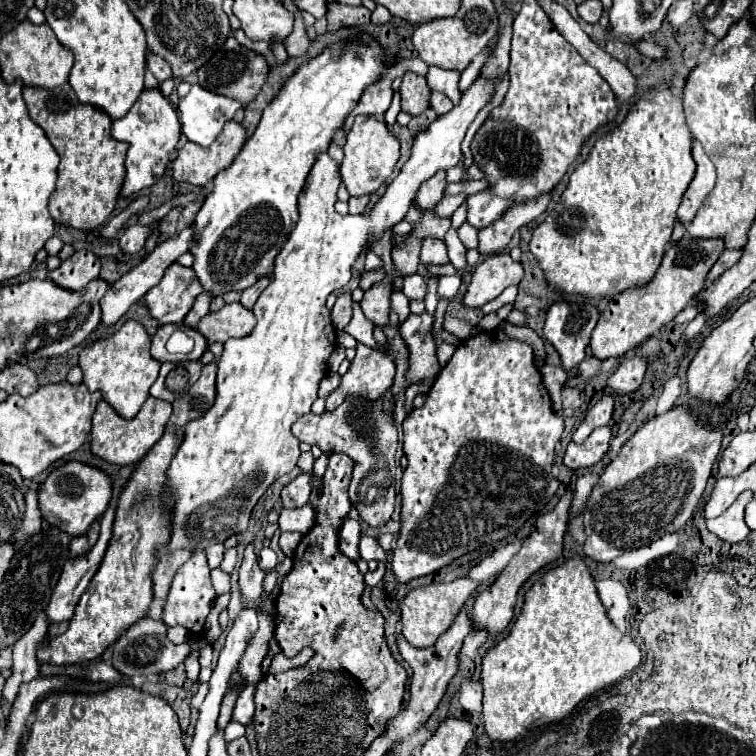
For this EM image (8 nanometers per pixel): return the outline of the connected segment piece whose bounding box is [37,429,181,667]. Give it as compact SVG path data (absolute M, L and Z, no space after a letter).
M167 429L163 439L159 441L159 445L155 445L155 449L151 449L151 453L147 453L147 457L143 457L143 461L139 463L139 467L133 473L129 485L125 487L125 491L119 497L113 537L109 541L103 563L101 563L99 571L95 573L95 577L91 579L87 591L81 595L81 601L75 607L75 615L71 619L71 625L69 625L67 633L63 633L59 637L53 637L53 639L47 639L45 643L39 645L39 653L37 653L39 663L49 663L49 665L59 665L61 667L61 665L81 665L81 663L93 661L121 635L121 631L125 631L129 625L133 625L135 621L139 621L145 615L145 611L147 611L147 607L153 599L153 589L151 589L153 587L151 571L153 571L153 565L155 565L153 553L155 553L155 547L163 545L163 541L167 541L167 535L169 535L167 513L163 513L163 509L161 509L163 501L159 501L159 499L165 499L165 497L161 497L163 485L165 485L165 471L167 471L173 455L177 453L179 443L181 443L181 435L177 431Z

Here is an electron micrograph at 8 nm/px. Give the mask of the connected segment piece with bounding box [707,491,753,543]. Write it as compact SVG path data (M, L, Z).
M743 491L723 515L715 519L707 519L707 529L723 541L729 541L729 543L743 541L751 531L743 519L745 505L751 501L751 497L753 497L753 491Z

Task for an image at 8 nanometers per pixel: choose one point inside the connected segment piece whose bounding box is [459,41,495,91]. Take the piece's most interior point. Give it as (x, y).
(469, 75)

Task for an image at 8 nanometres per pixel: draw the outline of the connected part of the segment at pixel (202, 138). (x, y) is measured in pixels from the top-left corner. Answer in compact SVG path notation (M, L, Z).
M193 85L189 95L179 101L183 133L189 141L209 147L239 107L241 103L235 99L215 95L201 85Z

